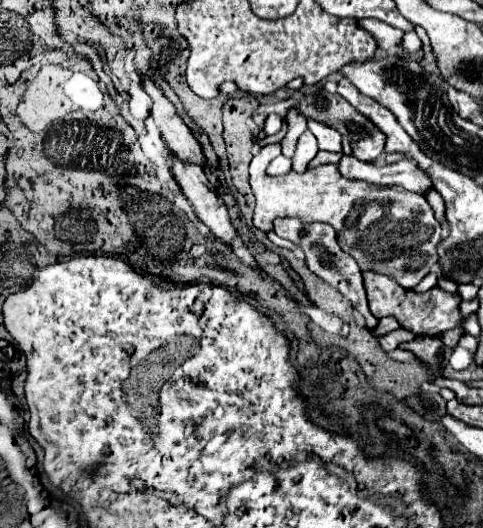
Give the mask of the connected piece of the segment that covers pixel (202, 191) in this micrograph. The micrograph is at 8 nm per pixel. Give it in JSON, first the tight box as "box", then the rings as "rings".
{"box":[167,149,235,245],"rings":[[[167,149],[167,159],[173,165],[175,181],[181,187],[185,199],[193,205],[197,219],[209,229],[215,239],[231,245],[235,229],[229,221],[229,213],[221,195],[211,187],[203,167],[199,163],[179,159],[171,149]]]}

